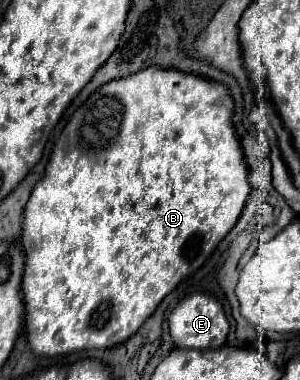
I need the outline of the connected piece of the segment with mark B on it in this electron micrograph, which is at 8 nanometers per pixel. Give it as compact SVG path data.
M149 67L129 77L105 83L73 113L71 121L65 125L59 141L55 143L53 155L45 169L45 177L33 187L23 213L21 239L25 249L25 271L21 291L25 301L27 341L35 355L55 357L83 349L109 349L119 343L125 343L139 331L145 319L153 315L163 297L209 259L219 241L235 227L251 193L243 149L235 137L231 115L233 105L225 87L191 73L161 67Z

